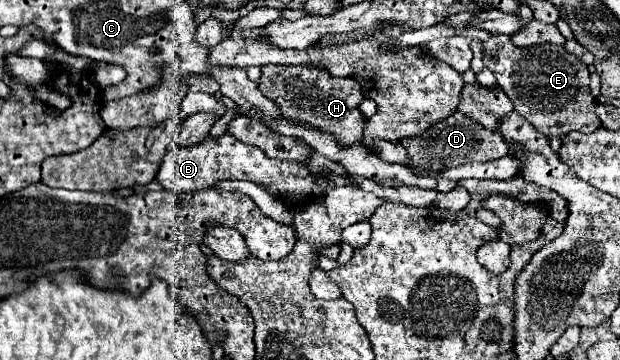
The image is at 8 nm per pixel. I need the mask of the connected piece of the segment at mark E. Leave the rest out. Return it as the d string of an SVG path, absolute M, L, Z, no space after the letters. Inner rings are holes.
M494 35L484 43L484 65L512 99L514 111L524 115L546 137L564 137L570 131L592 133L600 127L596 99L590 95L588 67L560 45L516 47L508 35Z

